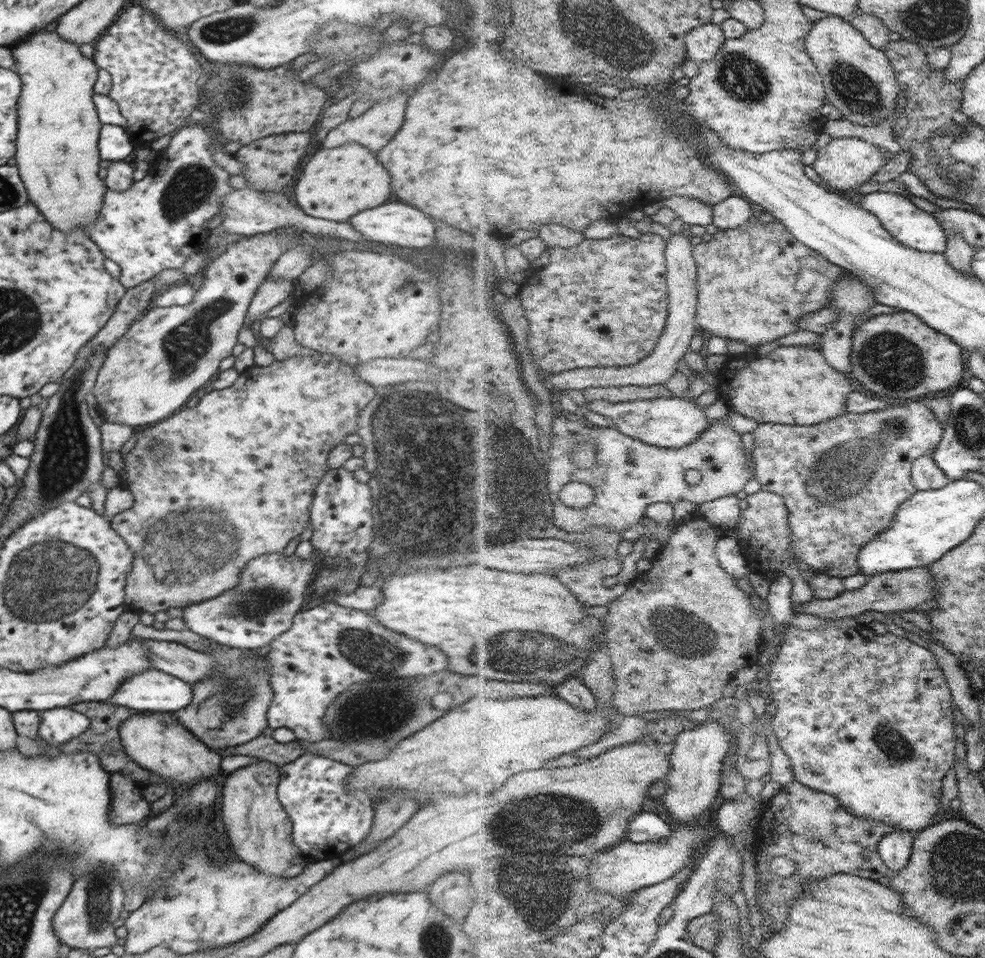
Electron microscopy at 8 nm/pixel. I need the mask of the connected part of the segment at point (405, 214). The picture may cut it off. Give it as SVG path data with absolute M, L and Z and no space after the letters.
M400 202L382 204L372 210L362 210L356 216L351 216L347 222L360 232L360 235L374 240L374 243L386 242L386 244L398 244L398 246L420 248L419 251L426 251L432 247L428 244L432 244L436 240L436 230L434 230L436 226L428 220L428 216L416 208L412 208L408 204L400 204Z

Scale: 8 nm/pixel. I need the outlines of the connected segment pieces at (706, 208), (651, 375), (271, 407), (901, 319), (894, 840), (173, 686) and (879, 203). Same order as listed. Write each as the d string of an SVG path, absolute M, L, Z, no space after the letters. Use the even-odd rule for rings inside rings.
M690 195L679 196L670 202L664 202L663 205L673 208L679 214L679 223L699 224L702 227L715 224L715 205L699 198Z
M677 226L672 228L673 237L669 240L667 264L669 266L669 282L671 287L670 312L667 332L663 334L659 345L652 356L645 358L640 364L624 367L584 368L568 370L564 373L543 373L545 383L556 392L570 389L592 388L592 386L656 386L664 385L676 377L680 362L691 351L693 338L701 331L698 320L699 306L699 266L697 248L692 246L691 235L681 231Z
M305 352L284 360L278 360L271 366L266 366L265 368L258 366L247 368L244 370L244 373L241 374L241 377L230 387L206 393L194 407L181 408L163 421L158 421L154 426L152 425L150 428L139 432L134 447L128 452L126 457L123 458L125 462L125 478L119 478L121 486L123 485L124 488L132 492L136 502L129 510L120 512L120 514L116 514L116 516L109 519L110 526L128 543L128 546L133 552L135 552L133 569L126 577L124 602L126 602L128 606L132 606L135 612L136 608L140 608L140 612L148 611L153 615L155 612L160 612L160 610L167 611L168 608L183 609L193 602L199 603L206 601L209 598L218 596L236 587L241 568L253 558L258 558L258 556L264 553L282 552L288 542L290 542L294 536L300 535L307 523L310 522L309 512L311 510L311 502L317 484L325 475L328 453L337 446L337 444L341 444L348 434L354 434L354 432L357 431L357 420L359 419L360 411L368 406L368 403L375 397L375 394L376 391L374 387L356 376L354 368L342 362L338 357L320 352ZM156 443L162 443L169 450L169 454L164 458L155 456L155 454L151 452L151 446ZM192 508L206 508L206 510L212 510L214 514L220 514L220 516L222 516L222 520L224 520L224 524L226 524L224 531L228 532L228 526L230 526L230 528L232 528L232 534L234 534L234 536L238 538L238 542L240 542L240 544L236 546L236 556L230 558L230 560L226 560L224 566L212 570L212 574L210 574L210 578L208 578L208 592L206 592L206 574L202 574L202 576L196 578L196 580L202 580L202 588L198 588L198 584L166 584L166 586L164 586L164 584L160 584L160 582L158 582L160 588L154 588L154 580L156 580L156 578L154 578L154 572L152 572L152 568L148 566L148 562L144 562L142 554L138 554L138 552L142 552L142 548L147 544L144 540L146 540L150 528L156 526L156 524L160 524L160 522L164 520L164 516L168 516L168 514L172 514L172 512L192 510ZM146 584L148 584L150 588L154 588L154 598L152 598L152 600L146 600L146 598L144 598L144 586L146 586Z
M909 311L881 314L864 322L853 338L854 379L862 389L898 403L956 386L964 374L960 345Z
M897 830L883 838L881 855L893 870L893 876L903 871L911 863L916 835L912 831Z
M154 668L140 671L125 678L105 702L133 711L178 711L190 705L193 692L191 683Z
M876 191L865 195L862 205L866 210L876 214L884 227L904 244L920 252L944 253L947 249L947 234L943 224L939 222L934 213L918 208L910 196L890 191Z

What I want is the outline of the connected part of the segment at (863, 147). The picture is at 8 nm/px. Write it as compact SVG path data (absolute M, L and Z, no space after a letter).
M836 137L826 148L821 148L814 168L824 182L841 193L849 194L854 188L872 180L888 163L884 148L858 137Z

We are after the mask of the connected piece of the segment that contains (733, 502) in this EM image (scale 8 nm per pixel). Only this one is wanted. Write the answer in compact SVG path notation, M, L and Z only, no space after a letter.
M737 495L722 497L701 505L700 511L709 522L728 529L738 528L742 521L742 500Z

